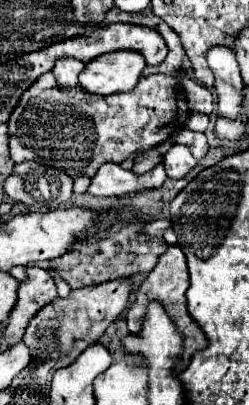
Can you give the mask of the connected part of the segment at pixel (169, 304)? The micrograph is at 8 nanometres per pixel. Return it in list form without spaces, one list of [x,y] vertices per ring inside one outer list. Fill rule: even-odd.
[[[169,245],[167,251],[159,257],[157,265],[151,269],[151,273],[149,273],[149,275],[143,279],[143,283],[137,287],[137,291],[135,291],[135,301],[133,301],[131,309],[127,311],[129,331],[139,331],[141,319],[143,319],[143,313],[145,313],[145,307],[147,307],[147,301],[149,301],[149,299],[159,299],[159,301],[165,305],[169,317],[177,323],[177,327],[179,327],[181,333],[183,333],[183,347],[185,347],[185,351],[183,351],[183,365],[187,365],[187,363],[191,361],[191,357],[193,357],[193,353],[195,353],[197,349],[203,349],[203,347],[209,345],[207,335],[205,335],[203,329],[191,319],[191,315],[189,315],[189,311],[187,311],[187,299],[185,299],[187,289],[189,289],[189,273],[187,273],[185,255],[183,255],[183,251],[181,251],[179,245]]]

